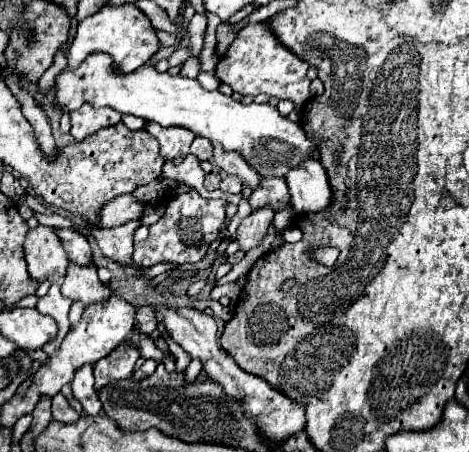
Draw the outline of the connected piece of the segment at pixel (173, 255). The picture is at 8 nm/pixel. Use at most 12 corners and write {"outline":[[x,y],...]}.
{"outline":[[195,188],[135,244],[137,266],[199,262],[219,238],[227,200]]}

